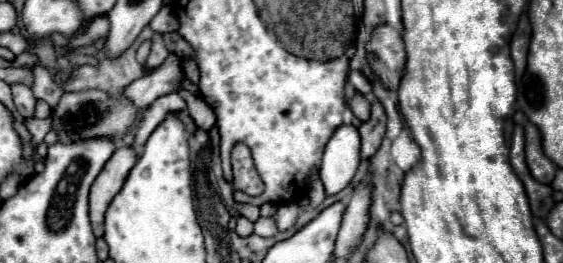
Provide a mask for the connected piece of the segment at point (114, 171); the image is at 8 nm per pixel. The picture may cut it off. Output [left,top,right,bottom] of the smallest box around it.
[89,146,137,238]

